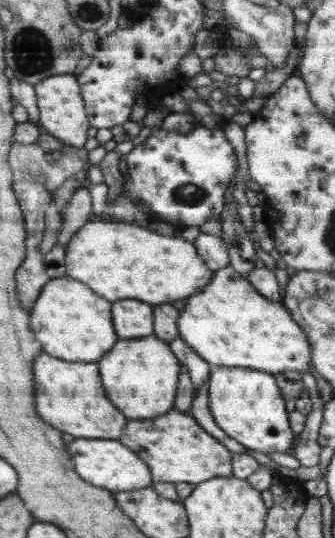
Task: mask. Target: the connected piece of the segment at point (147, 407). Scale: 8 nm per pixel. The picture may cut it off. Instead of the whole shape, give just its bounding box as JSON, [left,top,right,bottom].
[97,334,178,420]

